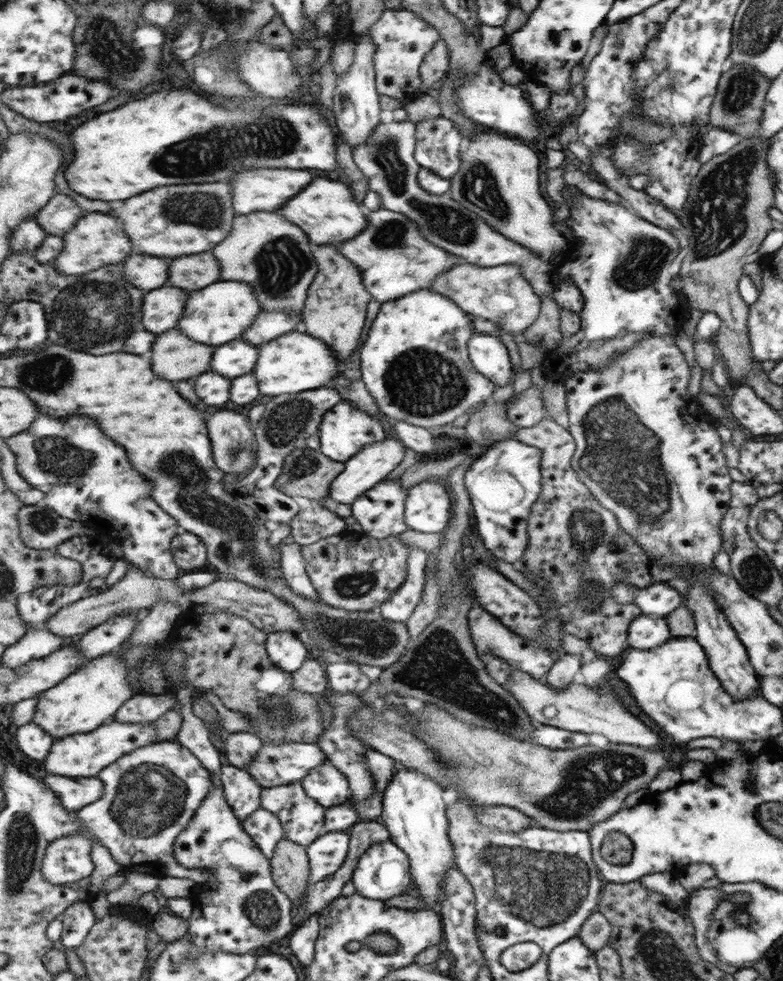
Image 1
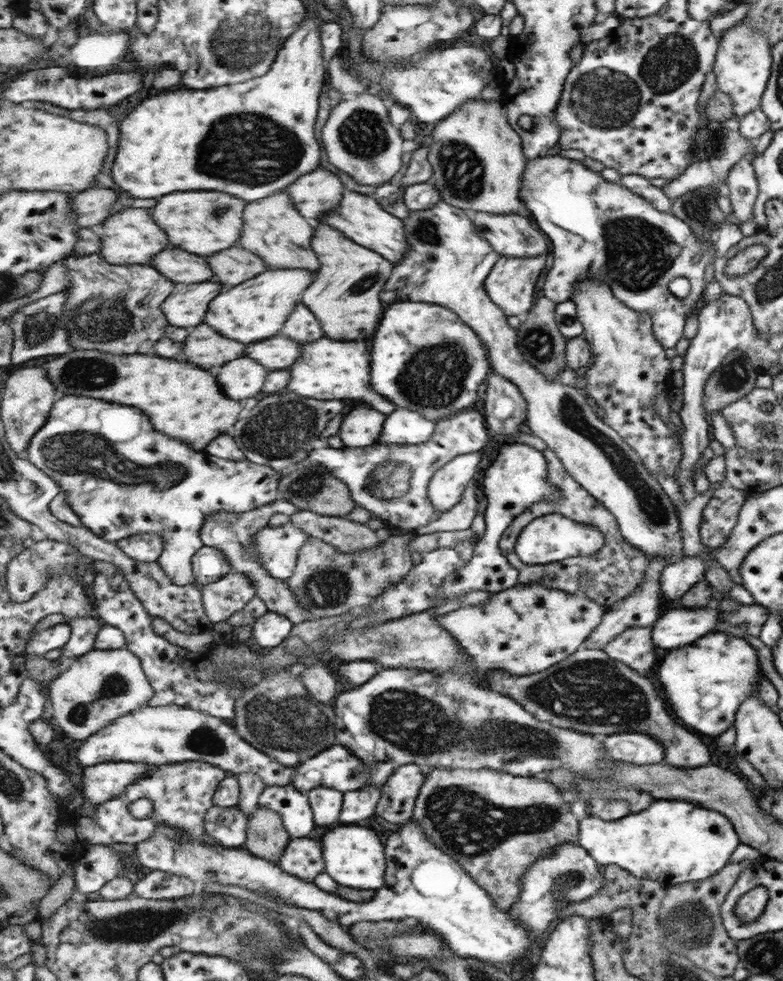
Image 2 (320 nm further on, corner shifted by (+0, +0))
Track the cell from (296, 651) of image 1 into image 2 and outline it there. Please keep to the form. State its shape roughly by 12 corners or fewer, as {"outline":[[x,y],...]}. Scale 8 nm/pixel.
{"outline":[[278,612],[259,615],[251,635],[268,651],[283,646],[294,622]]}

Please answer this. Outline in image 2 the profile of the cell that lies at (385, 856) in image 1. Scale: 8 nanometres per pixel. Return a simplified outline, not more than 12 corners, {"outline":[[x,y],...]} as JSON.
{"outline":[[342,824],[320,838],[325,871],[343,886],[386,883],[386,844]]}

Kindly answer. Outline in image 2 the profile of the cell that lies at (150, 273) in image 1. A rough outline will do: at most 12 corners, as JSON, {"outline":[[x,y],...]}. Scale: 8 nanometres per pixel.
{"outline":[[167,250],[150,264],[169,280],[197,284],[213,278],[203,256]]}

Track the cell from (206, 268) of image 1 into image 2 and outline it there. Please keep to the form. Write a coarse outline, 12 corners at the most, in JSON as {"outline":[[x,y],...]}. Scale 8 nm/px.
{"outline":[[245,248],[209,258],[223,284],[238,286],[269,270]]}

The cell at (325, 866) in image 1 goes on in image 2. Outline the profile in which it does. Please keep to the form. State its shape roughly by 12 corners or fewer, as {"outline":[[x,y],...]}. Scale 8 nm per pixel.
{"outline":[[292,838],[279,866],[313,882],[325,872],[320,839]]}

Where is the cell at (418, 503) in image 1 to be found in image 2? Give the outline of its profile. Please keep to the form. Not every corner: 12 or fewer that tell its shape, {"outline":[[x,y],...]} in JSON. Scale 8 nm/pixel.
{"outline":[[480,454],[456,456],[426,489],[436,512],[449,510],[475,474]]}

